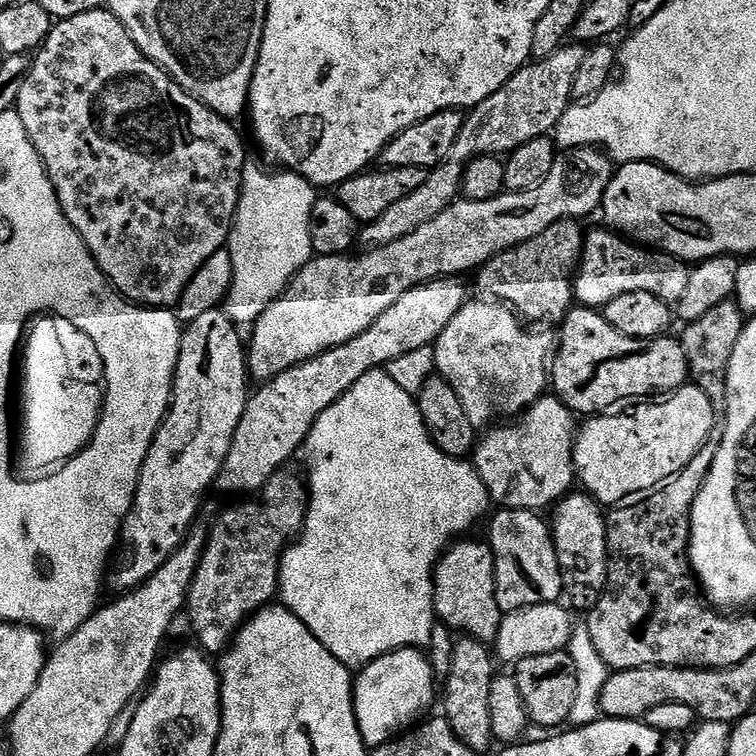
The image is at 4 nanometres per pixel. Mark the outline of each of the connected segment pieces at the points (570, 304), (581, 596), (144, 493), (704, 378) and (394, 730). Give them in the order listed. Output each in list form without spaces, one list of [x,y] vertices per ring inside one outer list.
[[[579,219],[559,220],[542,230],[538,238],[530,238],[516,248],[497,254],[478,272],[481,286],[488,291],[485,293],[507,304],[525,321],[563,321],[574,307],[574,277],[584,254],[586,232],[580,229],[580,224]]]
[[[576,490],[559,501],[552,514],[550,527],[564,583],[563,595],[566,600],[568,596],[567,603],[573,609],[581,608],[581,613],[587,614],[594,606],[598,606],[598,602],[609,589],[608,522],[605,509],[587,492]]]
[[[220,308],[187,321],[183,329],[176,376],[172,380],[170,411],[156,431],[156,437],[146,454],[136,487],[136,497],[124,520],[122,544],[128,547],[128,553],[125,554],[120,569],[112,576],[120,590],[139,588],[174,555],[197,523],[196,515],[204,504],[204,491],[219,481],[224,459],[232,445],[234,430],[238,430],[238,422],[242,422],[242,414],[250,395],[246,344],[245,341],[240,341],[239,331],[241,329],[237,323]]]
[[[730,299],[722,302],[722,306],[714,306],[714,310],[709,310],[704,317],[684,324],[682,328],[682,343],[686,350],[691,383],[697,384],[708,395],[717,410],[728,406],[726,374],[730,366],[730,354],[734,354],[734,346],[738,346],[738,338],[742,338],[745,323],[744,312],[735,299]]]
[[[399,648],[370,661],[359,669],[352,689],[358,730],[369,749],[380,748],[421,723],[435,700],[438,680],[432,675],[432,661],[418,648]]]

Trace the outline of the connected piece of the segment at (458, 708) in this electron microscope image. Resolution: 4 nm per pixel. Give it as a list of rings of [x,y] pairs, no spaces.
[[[461,635],[453,643],[450,674],[442,684],[443,715],[450,722],[457,738],[477,754],[490,751],[494,745],[490,726],[490,686],[498,675],[498,668],[495,667],[493,649],[485,641]]]

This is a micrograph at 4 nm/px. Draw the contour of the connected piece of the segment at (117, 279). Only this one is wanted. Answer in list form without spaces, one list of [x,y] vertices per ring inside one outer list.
[[[103,7],[90,10],[86,14],[74,14],[74,18],[53,23],[46,42],[32,56],[32,69],[22,82],[22,90],[18,90],[14,111],[22,118],[22,126],[26,126],[26,134],[48,171],[48,177],[66,218],[72,223],[74,230],[82,238],[88,252],[96,259],[96,264],[108,277],[112,287],[125,300],[137,306],[175,309],[186,286],[192,281],[194,274],[198,274],[206,258],[221,251],[229,243],[236,208],[239,206],[240,184],[243,182],[243,169],[246,163],[244,140],[236,129],[237,125],[225,116],[210,110],[186,90],[182,90],[182,86],[178,86],[178,82],[170,79],[164,69],[159,68],[150,58],[146,58],[142,50],[138,50],[126,26],[122,26],[116,15]]]

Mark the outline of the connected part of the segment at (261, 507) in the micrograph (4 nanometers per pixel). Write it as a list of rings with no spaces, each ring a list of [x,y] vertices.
[[[288,471],[277,472],[268,479],[266,487],[245,499],[245,504],[226,509],[216,525],[211,525],[208,545],[198,562],[186,601],[191,635],[196,635],[195,643],[205,653],[223,653],[246,618],[277,599],[280,560],[304,527],[310,495],[305,477]]]

